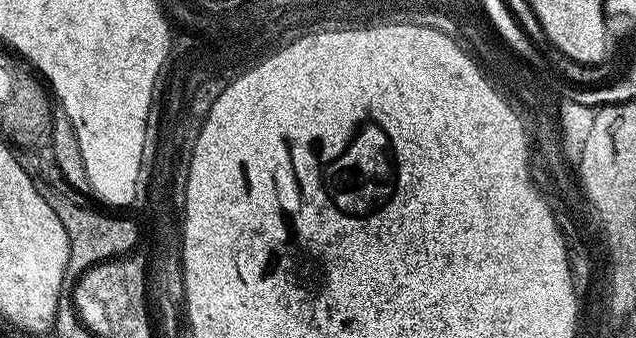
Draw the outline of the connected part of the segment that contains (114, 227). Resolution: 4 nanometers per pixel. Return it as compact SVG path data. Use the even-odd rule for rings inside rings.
M38 178L36 180L37 191L55 209L55 217L63 221L63 229L67 229L69 238L70 264L84 271L106 260L114 260L118 257L128 256L134 250L137 243L137 227L129 219L116 219L116 214L106 213L104 210L96 211L93 207L84 207L72 199L74 196L68 190L60 191L50 180Z

